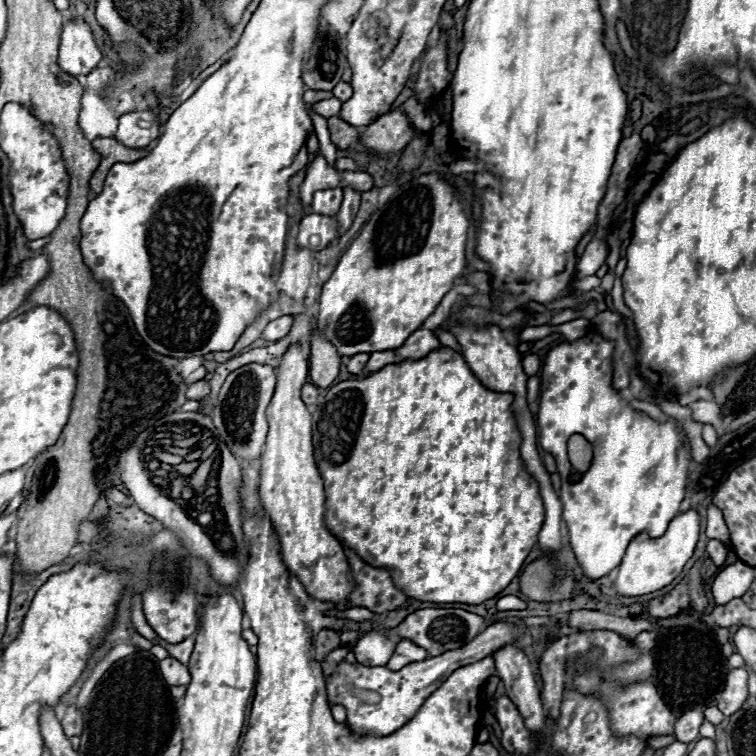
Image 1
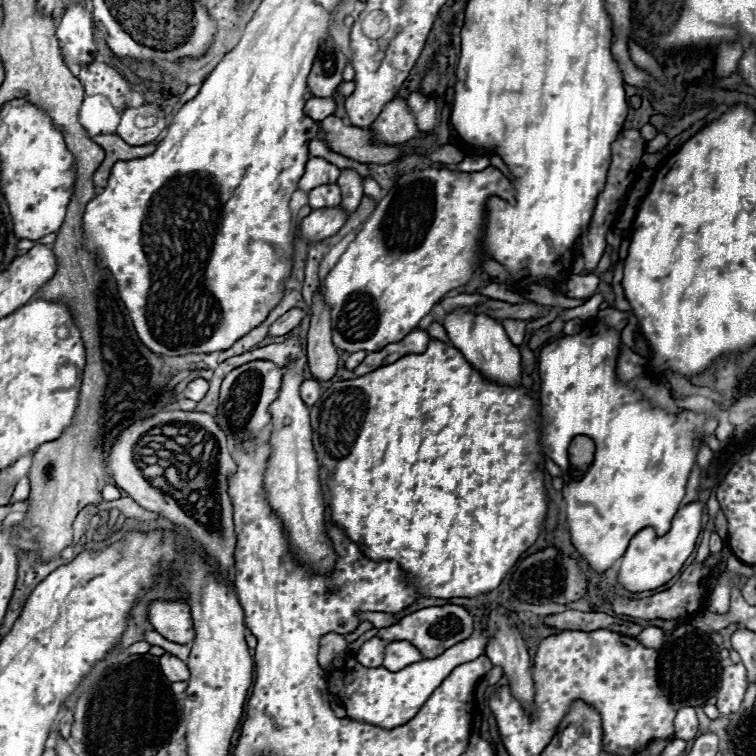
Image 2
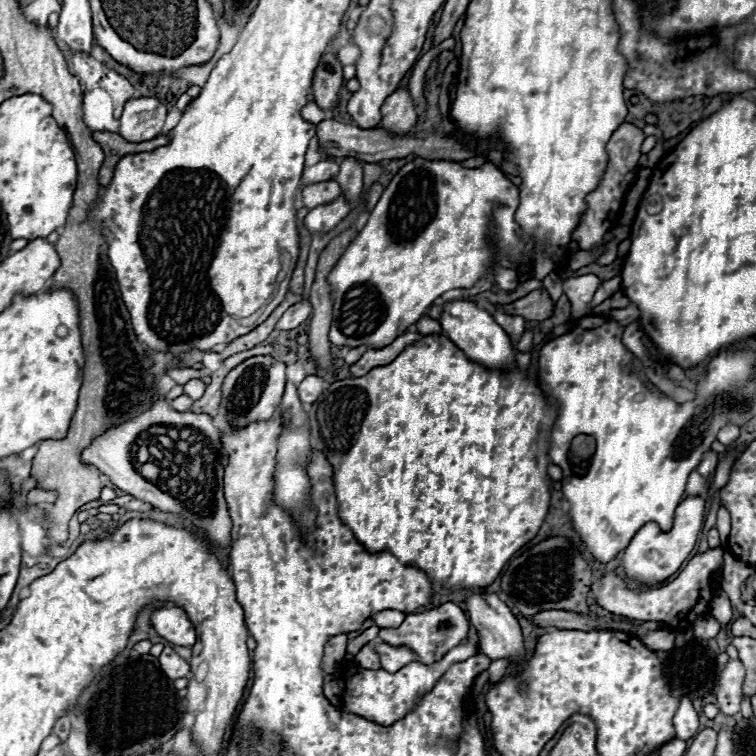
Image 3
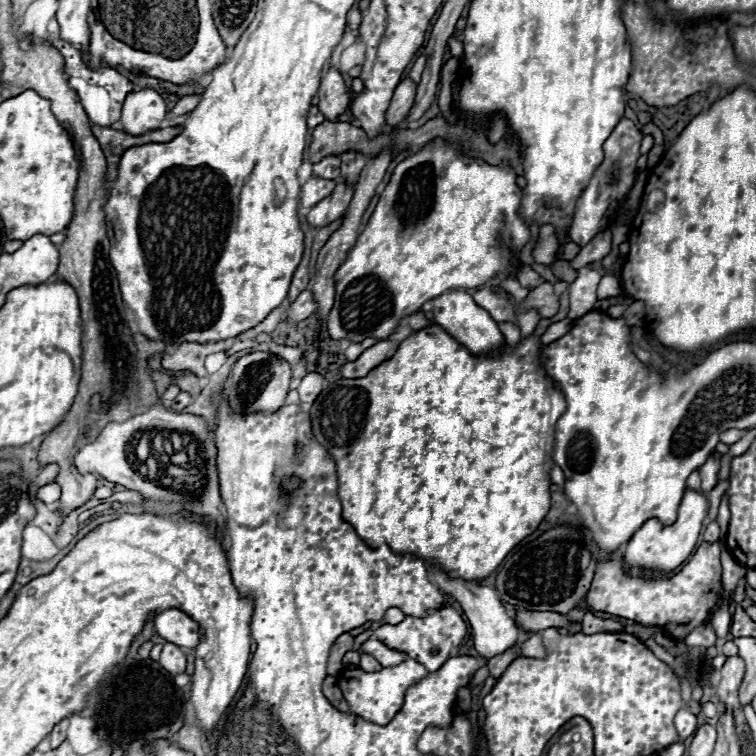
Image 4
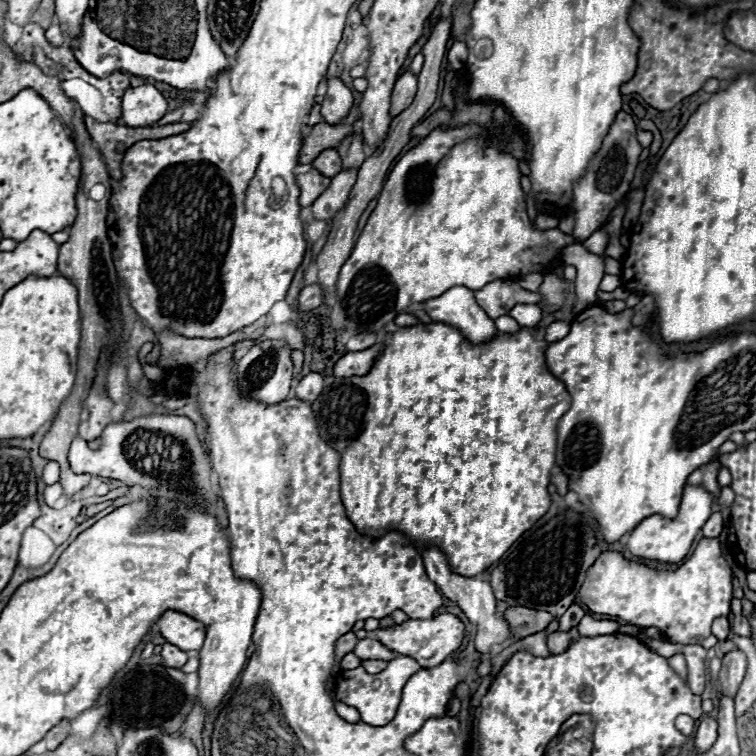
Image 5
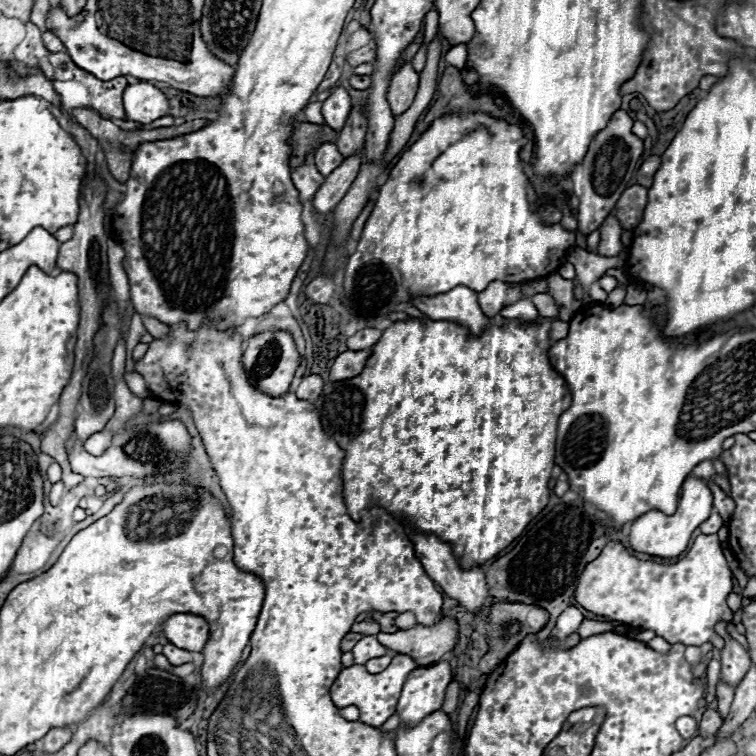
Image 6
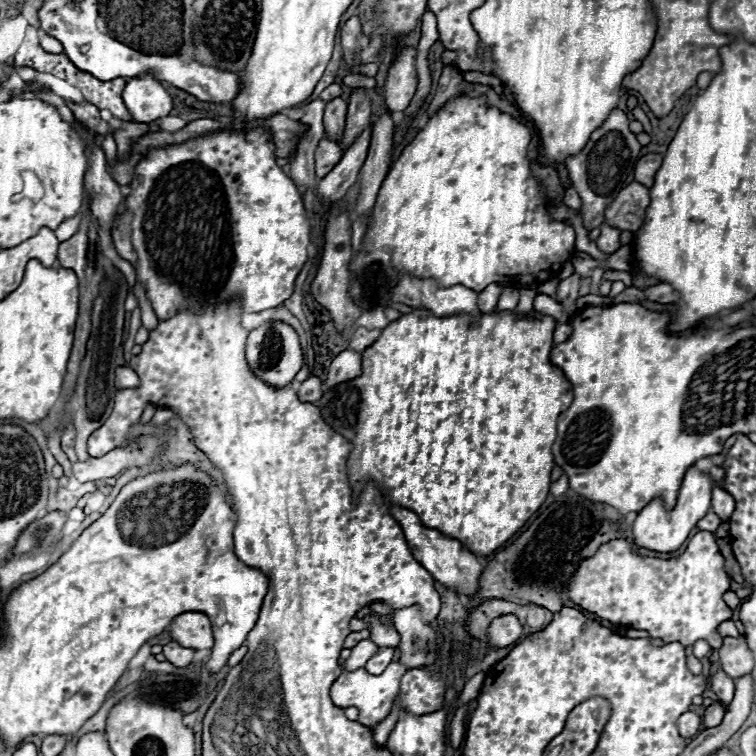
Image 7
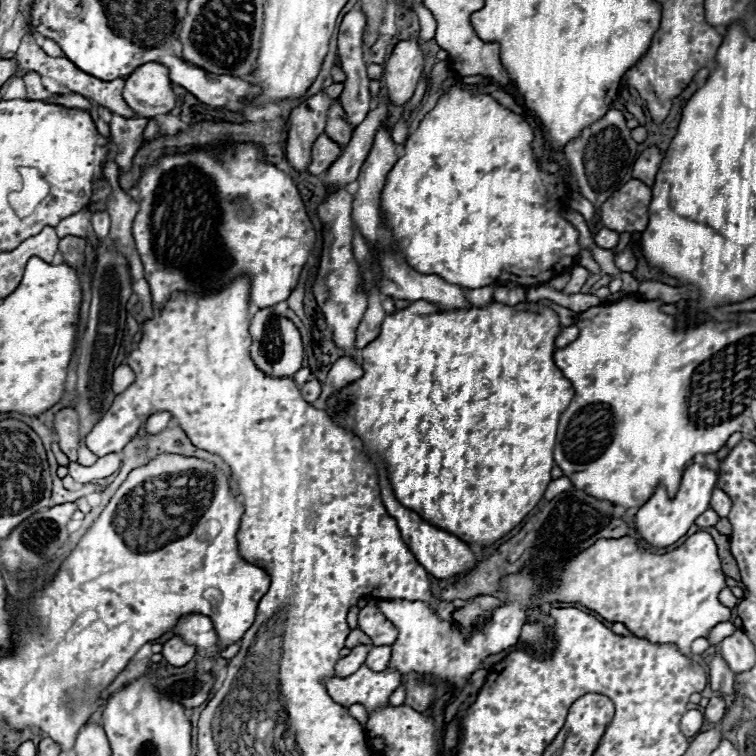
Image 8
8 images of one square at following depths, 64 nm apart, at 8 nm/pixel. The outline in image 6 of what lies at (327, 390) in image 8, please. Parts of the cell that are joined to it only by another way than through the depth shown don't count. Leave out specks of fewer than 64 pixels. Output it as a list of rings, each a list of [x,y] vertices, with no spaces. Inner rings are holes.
[[[370,348],[360,350],[360,352],[352,352],[352,350],[342,352],[330,370],[330,380],[334,382],[334,380],[346,380],[346,378],[358,376],[364,370],[364,364],[370,354],[372,354]]]

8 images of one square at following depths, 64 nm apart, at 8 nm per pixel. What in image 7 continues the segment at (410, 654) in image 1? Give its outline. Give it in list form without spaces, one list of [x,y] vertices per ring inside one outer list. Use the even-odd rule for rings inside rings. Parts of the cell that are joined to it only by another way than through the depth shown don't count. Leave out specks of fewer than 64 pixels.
[[[368,638],[368,640],[362,640],[358,642],[354,648],[352,648],[352,654],[350,658],[344,662],[344,670],[352,670],[352,668],[362,668],[380,648]]]

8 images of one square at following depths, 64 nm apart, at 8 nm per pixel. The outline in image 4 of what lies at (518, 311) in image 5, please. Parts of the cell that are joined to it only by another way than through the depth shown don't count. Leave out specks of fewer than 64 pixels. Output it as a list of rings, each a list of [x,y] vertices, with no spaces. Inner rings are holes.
[[[528,310],[528,312],[516,312],[518,316],[518,322],[520,322],[520,330],[522,330],[522,336],[530,336],[538,324],[538,314],[534,310]]]

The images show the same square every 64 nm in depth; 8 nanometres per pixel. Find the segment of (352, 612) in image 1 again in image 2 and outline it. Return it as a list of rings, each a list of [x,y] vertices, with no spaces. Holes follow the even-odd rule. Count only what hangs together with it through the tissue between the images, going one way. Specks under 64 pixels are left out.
[[[358,612],[360,620],[368,620],[374,624],[374,628],[384,628],[384,626],[392,626],[396,620],[392,614],[386,612]]]

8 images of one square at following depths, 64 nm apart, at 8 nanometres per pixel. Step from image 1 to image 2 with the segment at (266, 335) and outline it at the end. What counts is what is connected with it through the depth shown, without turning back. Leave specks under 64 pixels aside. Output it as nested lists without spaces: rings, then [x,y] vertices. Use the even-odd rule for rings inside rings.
[[[292,308],[290,312],[286,312],[284,316],[280,316],[272,326],[270,326],[270,332],[268,336],[284,336],[288,334],[294,326],[298,326],[302,322],[302,318],[306,316],[304,310],[298,310],[298,308]]]

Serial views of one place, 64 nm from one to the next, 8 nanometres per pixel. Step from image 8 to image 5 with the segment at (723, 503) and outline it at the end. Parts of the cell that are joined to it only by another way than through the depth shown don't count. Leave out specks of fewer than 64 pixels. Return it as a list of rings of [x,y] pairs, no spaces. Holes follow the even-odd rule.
[[[718,460],[708,462],[708,464],[706,464],[706,470],[704,470],[704,482],[702,482],[702,486],[704,486],[704,488],[710,492],[710,494],[714,494],[716,498],[720,496],[720,488],[718,488],[718,482],[716,482],[718,468],[720,468]]]

